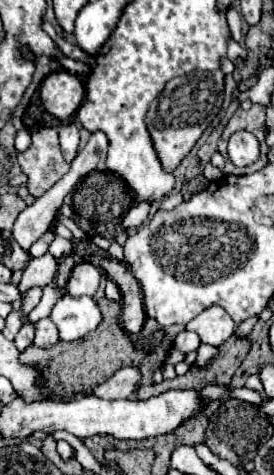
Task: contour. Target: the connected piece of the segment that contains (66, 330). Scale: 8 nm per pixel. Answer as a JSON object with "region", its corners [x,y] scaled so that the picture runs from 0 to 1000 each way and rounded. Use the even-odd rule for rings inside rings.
{"region":[[[245,619],[208,632],[179,669],[208,682],[223,716],[303,712],[376,678],[369,653],[339,627],[259,627]]]}

